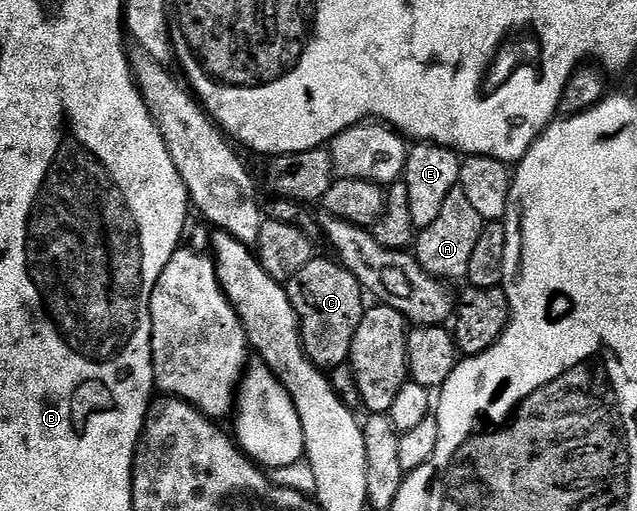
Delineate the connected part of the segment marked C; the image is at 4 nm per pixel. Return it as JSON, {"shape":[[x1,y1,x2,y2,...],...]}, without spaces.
{"shape":[[311,259,289,278,286,293,290,296,302,330,302,346,310,361,323,371,333,371,347,364,352,339,364,312,364,290,360,282,337,260]]}

